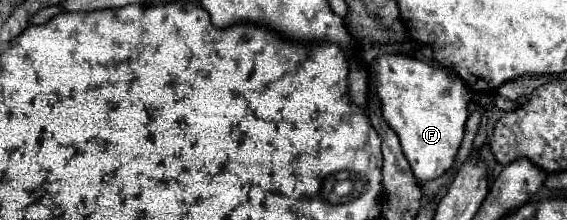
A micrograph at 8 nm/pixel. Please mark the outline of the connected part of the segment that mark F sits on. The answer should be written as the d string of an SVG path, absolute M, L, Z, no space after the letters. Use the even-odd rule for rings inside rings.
M378 55L370 61L370 69L374 71L382 117L396 131L416 179L430 181L440 177L452 167L462 143L472 91L450 69L446 71L408 55Z

